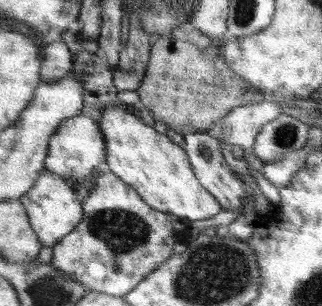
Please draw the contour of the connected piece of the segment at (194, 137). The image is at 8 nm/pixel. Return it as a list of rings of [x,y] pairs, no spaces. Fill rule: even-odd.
[[[168,128],[166,135],[169,139],[174,140],[175,143],[179,144],[179,147],[186,148],[187,155],[190,158],[190,162],[193,164],[194,174],[207,191],[210,191],[215,198],[222,204],[223,209],[227,209],[229,212],[235,211],[235,209],[243,209],[248,212],[250,209],[243,205],[242,199],[250,195],[250,190],[247,188],[245,182],[237,176],[234,176],[229,164],[223,158],[221,154],[220,140],[213,138],[211,135],[205,132],[199,133],[179,133],[175,130]],[[201,147],[206,147],[208,151],[207,157],[203,156]]]

